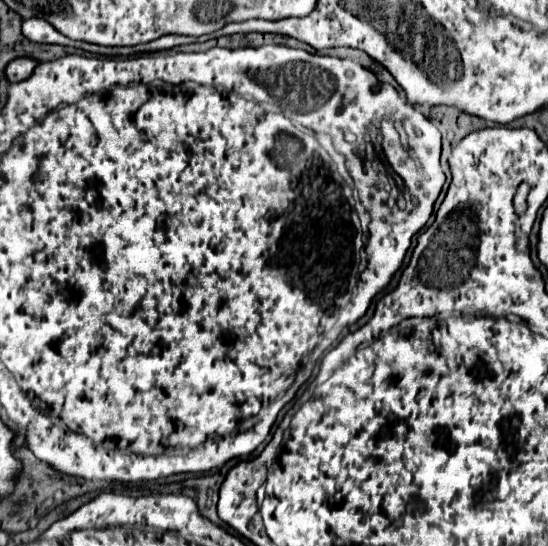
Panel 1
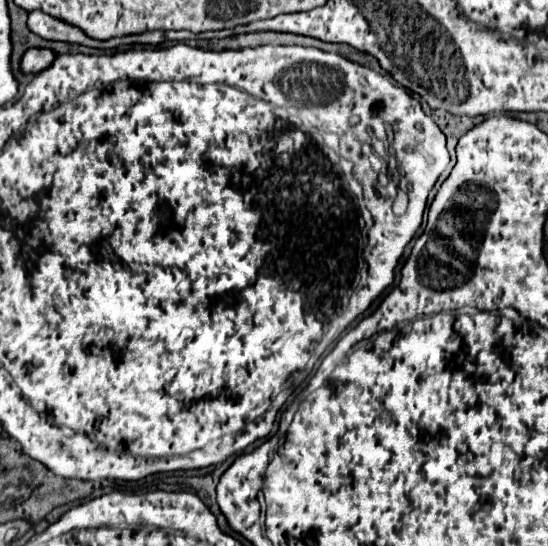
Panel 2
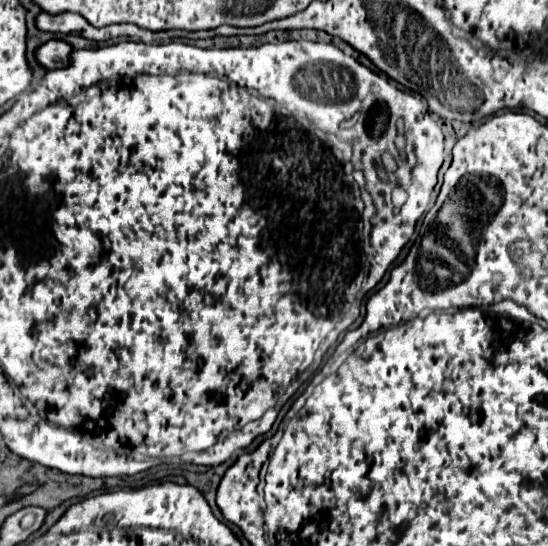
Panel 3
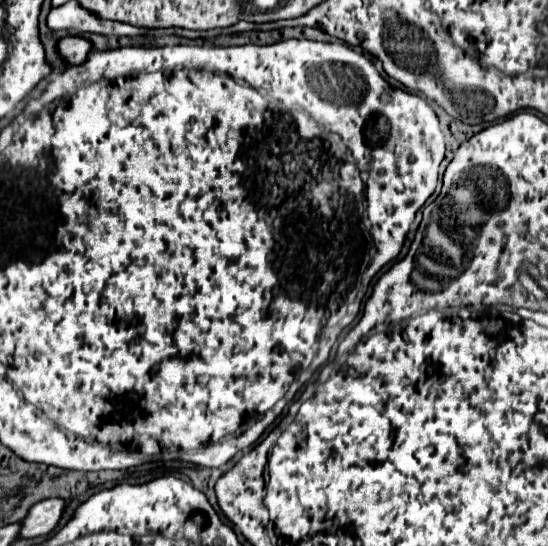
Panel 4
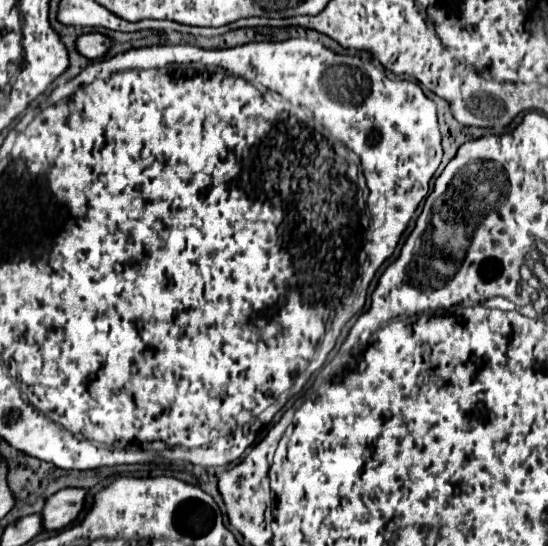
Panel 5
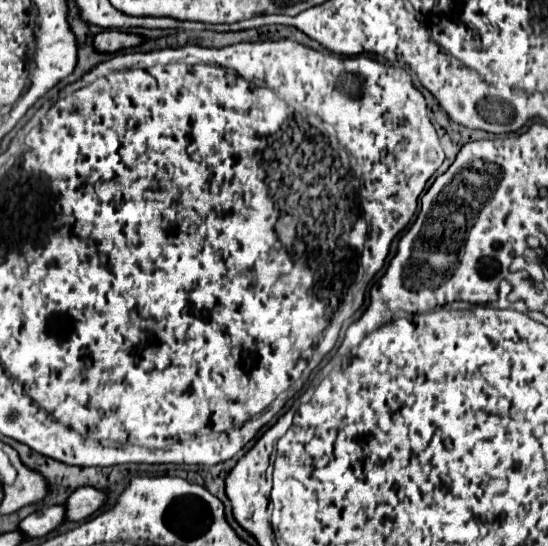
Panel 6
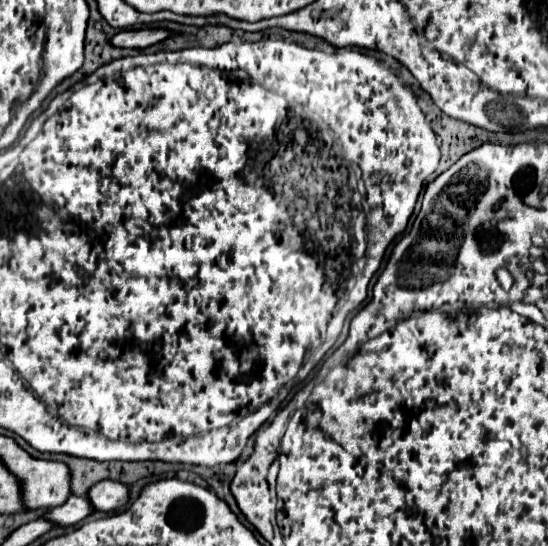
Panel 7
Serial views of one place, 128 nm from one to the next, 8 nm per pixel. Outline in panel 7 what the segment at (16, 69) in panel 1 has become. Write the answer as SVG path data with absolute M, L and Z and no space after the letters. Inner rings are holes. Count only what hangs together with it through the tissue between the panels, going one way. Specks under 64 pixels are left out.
M142 28L142 30L122 30L110 38L110 44L116 48L148 48L168 36L168 30L162 28Z

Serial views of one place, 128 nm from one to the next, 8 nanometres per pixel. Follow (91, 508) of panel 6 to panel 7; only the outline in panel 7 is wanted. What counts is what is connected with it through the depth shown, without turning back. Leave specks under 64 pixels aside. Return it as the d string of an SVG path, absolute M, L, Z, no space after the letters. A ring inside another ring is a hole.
M102 480L88 490L88 500L94 510L100 512L114 512L128 502L128 488L120 482Z

